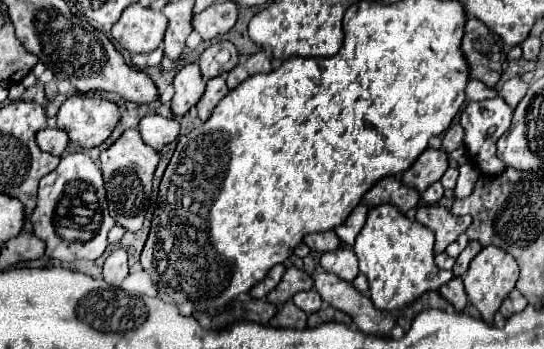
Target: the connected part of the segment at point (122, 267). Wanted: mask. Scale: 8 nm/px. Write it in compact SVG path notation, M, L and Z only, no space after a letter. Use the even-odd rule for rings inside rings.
M115 251L103 265L103 279L109 285L121 285L127 275L129 275L127 253L125 251Z

